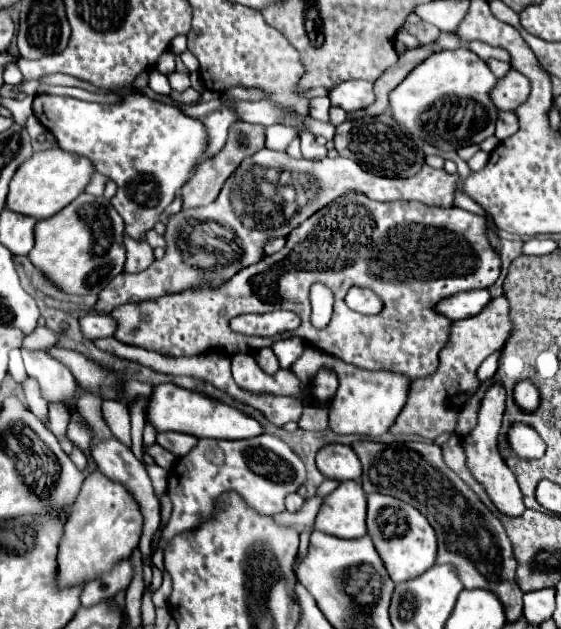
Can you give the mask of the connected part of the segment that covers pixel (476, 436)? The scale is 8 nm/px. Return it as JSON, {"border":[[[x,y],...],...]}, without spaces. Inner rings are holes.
{"border":[[[495,384],[487,390],[481,410],[479,410],[479,422],[473,428],[473,432],[469,432],[467,436],[463,436],[463,450],[467,454],[467,464],[471,468],[471,472],[475,474],[475,478],[487,488],[487,494],[491,496],[493,504],[507,516],[519,516],[525,510],[523,504],[523,496],[517,484],[515,474],[509,470],[509,466],[503,462],[499,448],[497,448],[497,436],[501,430],[501,418],[503,418],[503,406],[505,406],[505,390],[503,386]],[[495,488],[495,490],[493,490]]]}

